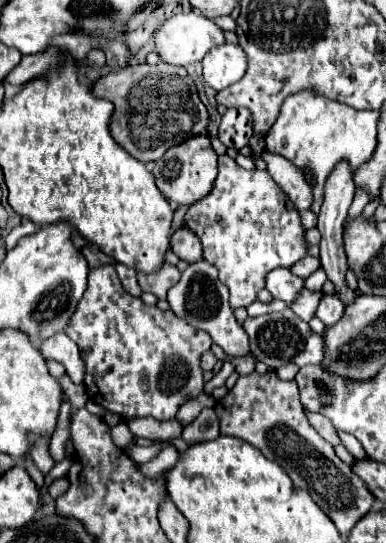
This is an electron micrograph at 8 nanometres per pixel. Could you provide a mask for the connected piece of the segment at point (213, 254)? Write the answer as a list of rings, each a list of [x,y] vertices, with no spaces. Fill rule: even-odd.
[[[227,154],[219,156],[219,176],[215,180],[211,194],[199,200],[197,204],[189,206],[185,224],[201,240],[203,258],[219,270],[219,280],[227,282],[227,288],[231,292],[231,298],[229,298],[231,308],[239,308],[239,306],[247,308],[251,302],[255,302],[257,292],[263,288],[263,276],[267,276],[267,272],[279,266],[291,268],[291,264],[295,264],[307,254],[307,244],[303,238],[299,212],[293,206],[293,202],[281,192],[279,186],[275,186],[267,170],[257,170],[257,168],[243,170]]]

